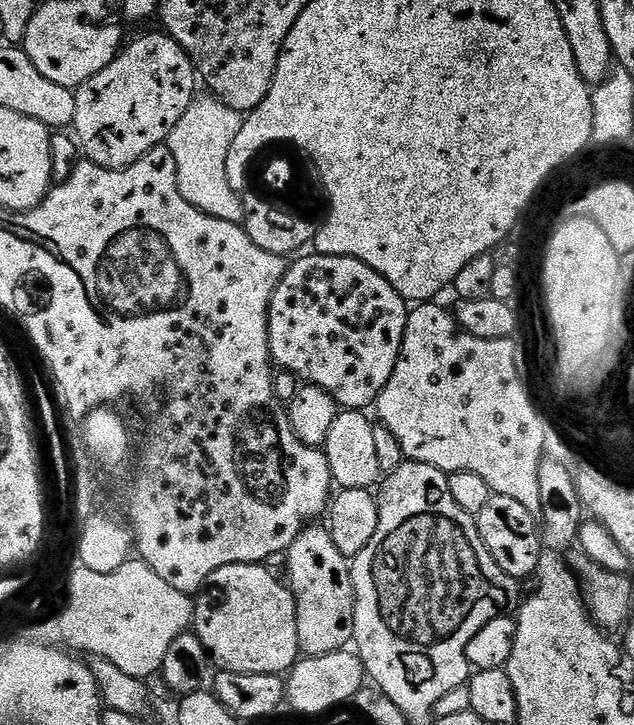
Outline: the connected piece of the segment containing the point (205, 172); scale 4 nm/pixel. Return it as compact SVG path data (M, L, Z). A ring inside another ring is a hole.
M200 94L193 99L186 114L178 118L178 126L170 130L166 141L170 154L174 154L174 166L178 166L178 190L182 198L186 198L190 206L214 218L222 218L222 222L234 222L235 224L240 224L244 219L244 202L241 193L233 190L226 178L226 154L230 154L230 146L234 143L234 138L238 138L238 130L242 130L243 125L244 116L238 110L226 106L222 100L216 99L211 94Z

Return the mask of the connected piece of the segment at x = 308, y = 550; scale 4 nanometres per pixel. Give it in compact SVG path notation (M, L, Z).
M309 526L288 547L287 583L296 600L298 642L304 656L321 656L347 649L354 634L354 582L349 557L334 546L334 538L327 527Z

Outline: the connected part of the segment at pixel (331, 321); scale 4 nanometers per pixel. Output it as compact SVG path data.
M301 255L296 265L284 273L282 282L274 290L268 307L268 345L273 365L285 368L304 384L313 384L336 399L344 410L368 410L382 394L398 354L402 350L402 338L410 311L398 290L382 278L370 266L345 256Z

